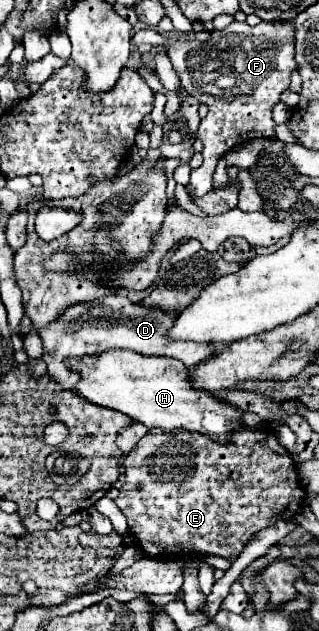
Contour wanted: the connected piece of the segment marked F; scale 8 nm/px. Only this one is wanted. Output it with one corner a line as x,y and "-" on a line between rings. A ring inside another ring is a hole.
234,21
222,31
212,31
206,43
198,43
196,39
166,41
159,32
145,28
134,35
134,43
165,46
180,77
182,89
196,97
198,103
204,103
208,107
208,115
200,121
196,135
196,139
204,143
204,163
200,169
192,171
190,179
196,197
202,197
212,189
212,175
222,155
246,141
276,137
272,107
288,89
292,71
298,69
298,63
294,59
294,27
290,25
290,21
262,21
256,27

